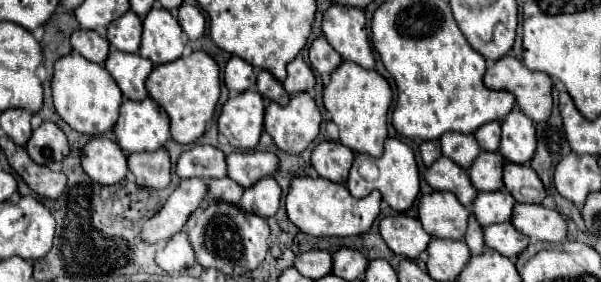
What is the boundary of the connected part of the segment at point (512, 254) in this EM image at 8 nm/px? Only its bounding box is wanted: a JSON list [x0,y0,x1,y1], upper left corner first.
[484,221,530,259]

